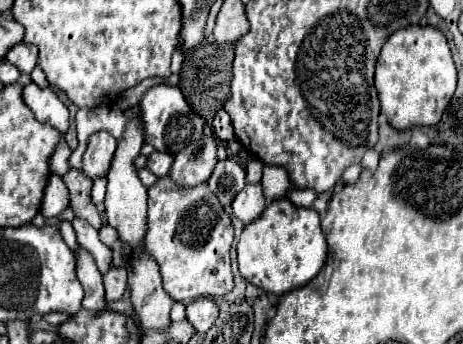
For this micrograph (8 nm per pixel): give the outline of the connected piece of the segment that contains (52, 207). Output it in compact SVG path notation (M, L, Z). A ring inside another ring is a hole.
M51 174L45 196L43 196L43 204L41 204L41 214L45 216L45 220L51 218L61 218L65 208L69 208L69 192L63 184L63 180L55 174Z

